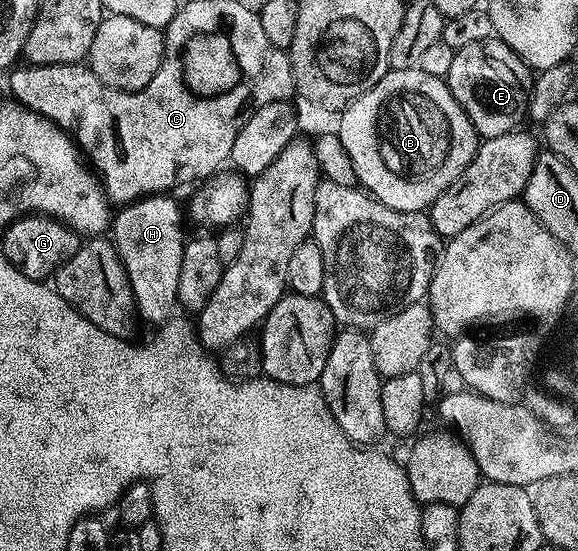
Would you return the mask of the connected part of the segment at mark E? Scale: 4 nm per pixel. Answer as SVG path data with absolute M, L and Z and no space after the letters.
M496 37L475 45L463 45L463 49L455 51L455 61L451 61L451 69L447 76L449 91L455 97L455 101L473 122L473 128L477 130L478 136L485 139L499 137L522 126L521 118L526 118L529 109L533 80L534 76L529 66L506 43Z

